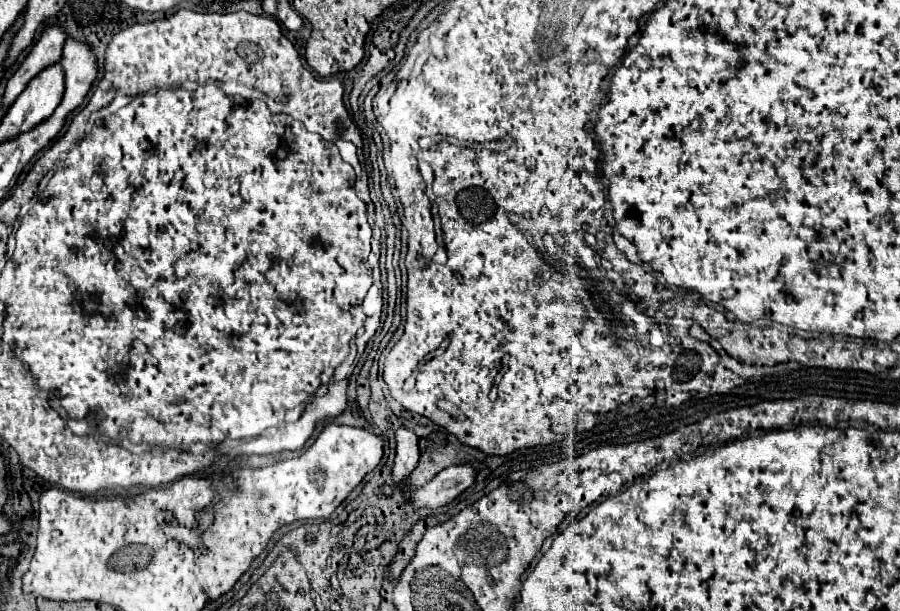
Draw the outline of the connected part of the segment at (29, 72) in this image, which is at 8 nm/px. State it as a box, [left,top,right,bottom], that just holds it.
[3,26,67,108]

